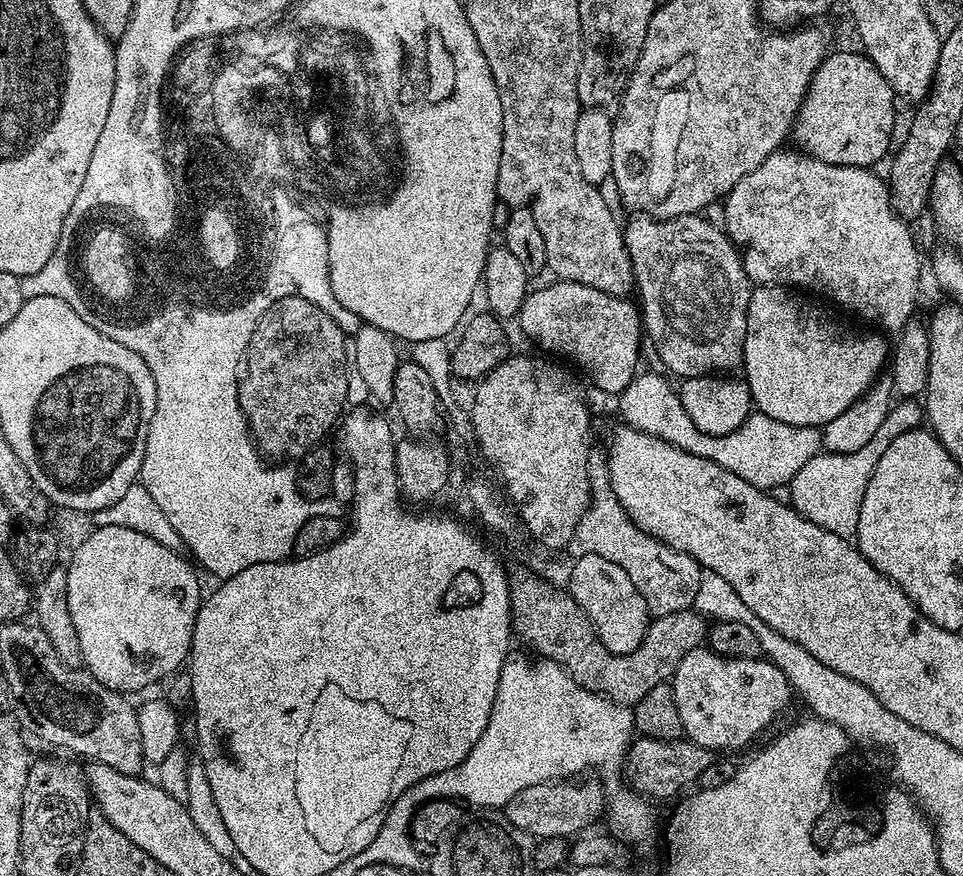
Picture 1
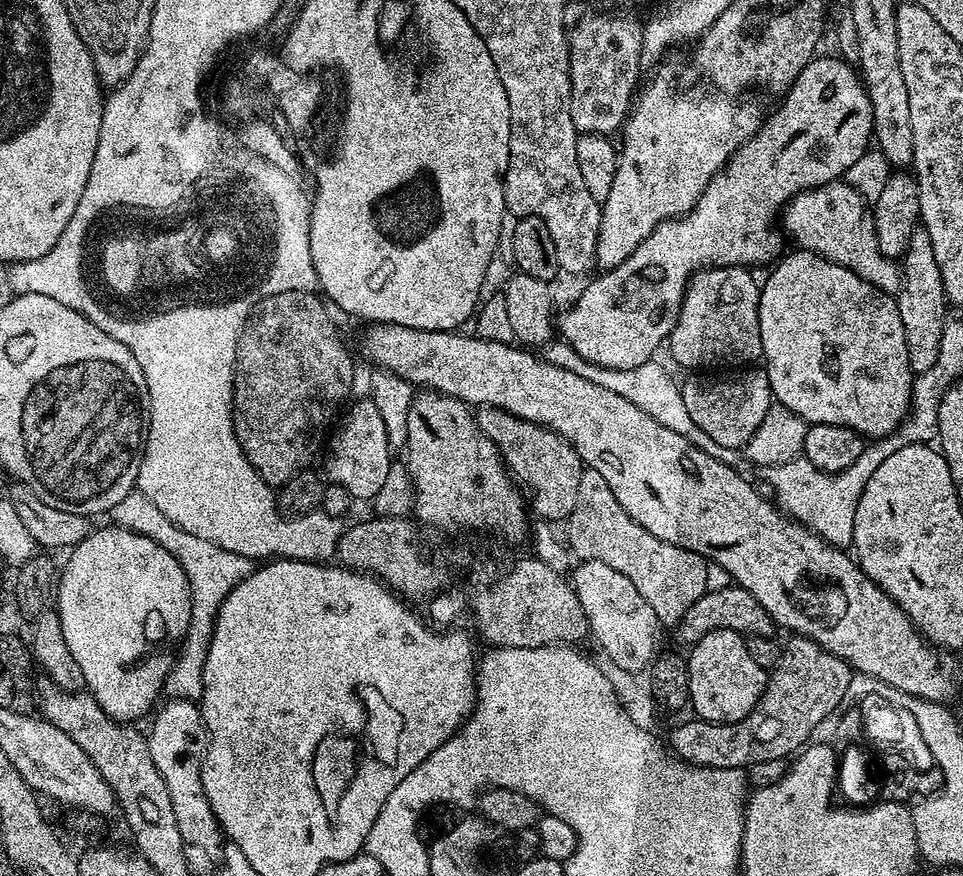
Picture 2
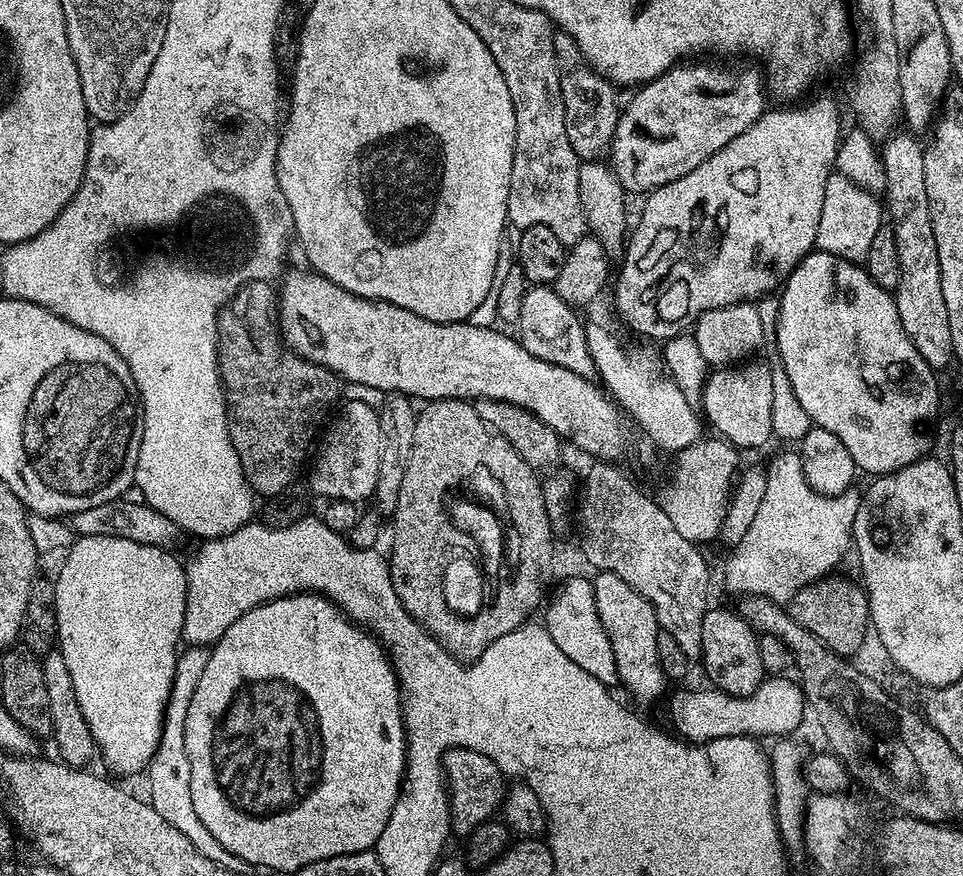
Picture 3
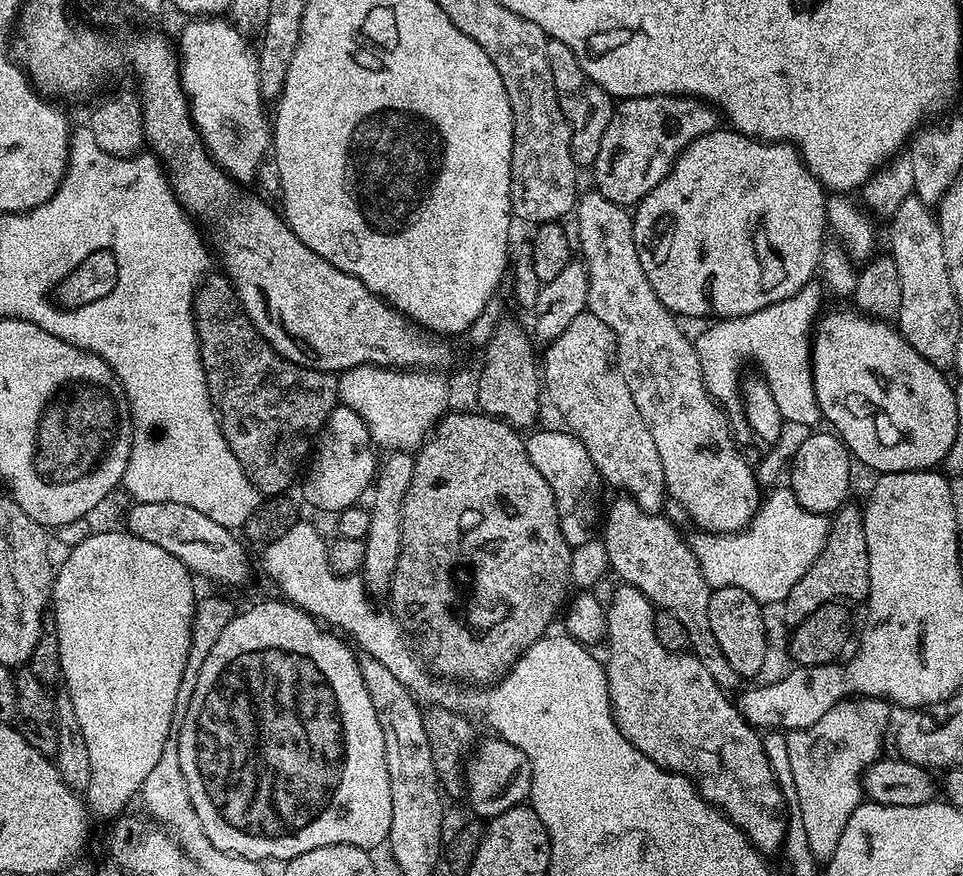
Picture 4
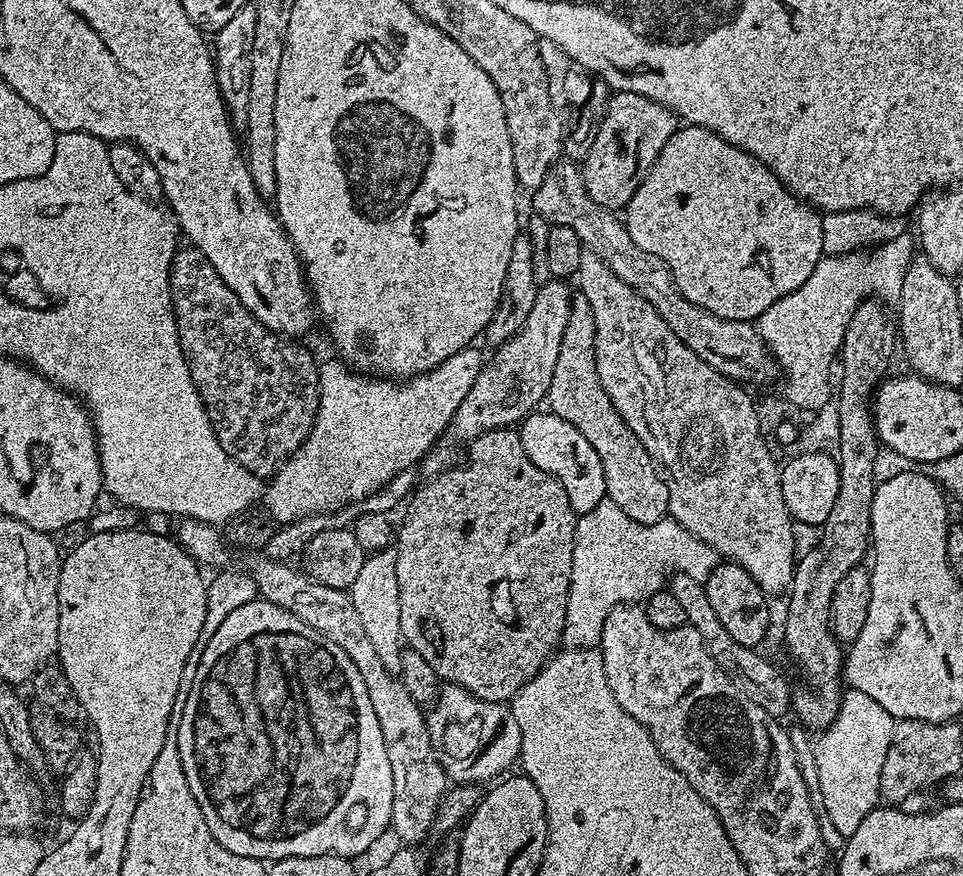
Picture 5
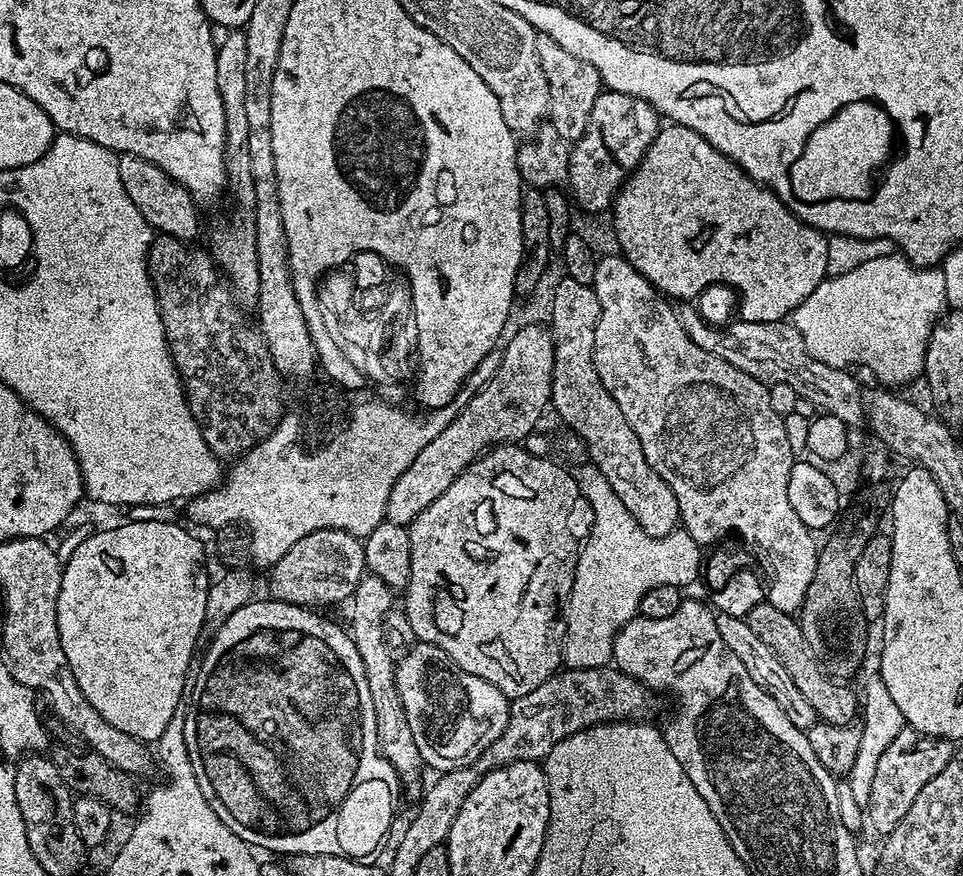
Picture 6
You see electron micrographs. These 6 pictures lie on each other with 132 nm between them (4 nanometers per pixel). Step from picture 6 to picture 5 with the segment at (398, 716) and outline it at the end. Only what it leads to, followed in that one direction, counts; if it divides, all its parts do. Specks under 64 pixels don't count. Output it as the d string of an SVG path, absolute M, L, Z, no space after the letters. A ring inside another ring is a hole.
M389 546L365 555L362 570L358 578L354 578L350 595L354 607L360 615L366 635L378 650L378 658L382 658L382 666L393 674L400 671L400 654L404 644L402 634L402 610L398 602L398 554L395 547Z

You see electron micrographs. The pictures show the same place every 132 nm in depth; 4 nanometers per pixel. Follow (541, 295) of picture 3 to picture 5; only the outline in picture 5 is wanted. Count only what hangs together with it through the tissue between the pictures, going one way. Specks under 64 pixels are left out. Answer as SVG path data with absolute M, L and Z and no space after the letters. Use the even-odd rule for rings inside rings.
M579 294L572 298L570 322L566 322L566 334L560 343L558 366L554 366L546 404L554 415L570 422L598 452L605 470L607 499L622 506L639 524L653 524L668 516L667 479L634 430L626 426L598 378L594 314L590 302Z

